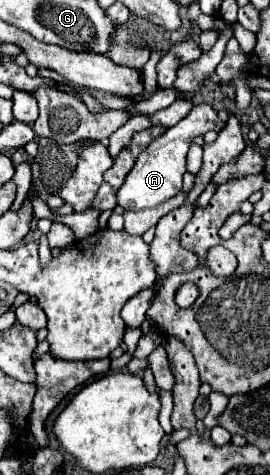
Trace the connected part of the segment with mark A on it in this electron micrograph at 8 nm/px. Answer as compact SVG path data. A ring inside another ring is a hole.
M198 104L192 112L180 120L176 126L168 128L160 138L150 142L150 146L138 156L134 168L126 176L118 190L118 206L128 212L138 212L144 208L156 208L176 196L182 190L182 176L186 172L186 152L196 136L204 136L210 130L222 130L216 110L210 104Z

